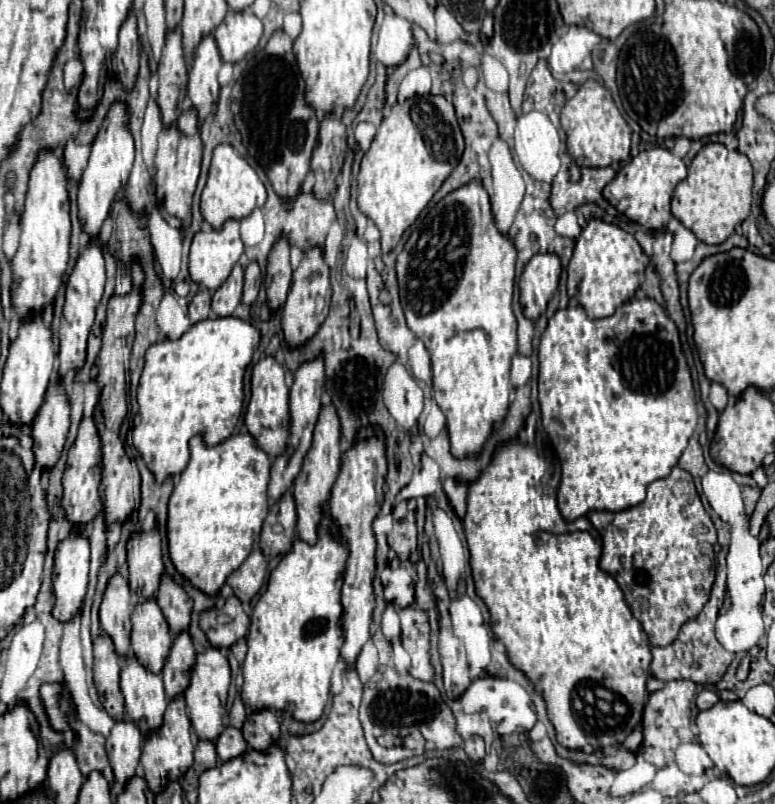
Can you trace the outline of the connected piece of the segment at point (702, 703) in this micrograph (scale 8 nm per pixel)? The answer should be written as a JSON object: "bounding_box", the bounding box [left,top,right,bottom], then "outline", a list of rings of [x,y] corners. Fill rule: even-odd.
{"bounding_box":[696,690,720,710],"outline":[[[702,690],[702,692],[698,694],[698,698],[696,698],[696,706],[698,706],[700,710],[706,710],[706,708],[714,706],[718,700],[720,700],[720,698],[718,698],[718,694],[716,694],[714,690]]]}

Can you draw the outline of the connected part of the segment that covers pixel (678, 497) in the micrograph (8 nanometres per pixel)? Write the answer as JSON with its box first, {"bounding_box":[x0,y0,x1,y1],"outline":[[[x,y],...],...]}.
{"bounding_box":[588,468,716,646],"outline":[[[672,468],[668,478],[656,480],[648,486],[648,496],[642,504],[622,512],[590,512],[588,520],[598,530],[602,540],[600,568],[608,572],[624,592],[624,600],[630,606],[634,618],[646,630],[652,646],[668,646],[676,640],[682,624],[694,620],[710,598],[714,584],[714,544],[716,530],[704,510],[696,492],[692,476],[682,468]]]}

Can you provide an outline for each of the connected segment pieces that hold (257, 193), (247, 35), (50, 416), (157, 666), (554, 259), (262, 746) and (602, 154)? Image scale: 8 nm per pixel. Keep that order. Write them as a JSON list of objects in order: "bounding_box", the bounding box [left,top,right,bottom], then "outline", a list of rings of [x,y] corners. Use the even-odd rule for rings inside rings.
[{"bounding_box":[200,144,266,230],"outline":[[[220,144],[214,148],[212,164],[208,170],[208,182],[202,190],[200,210],[204,220],[214,228],[220,230],[226,220],[242,220],[246,218],[254,208],[262,208],[266,202],[266,188],[258,174],[252,170],[252,166],[228,144]]]},{"bounding_box":[214,10,262,62],"outline":[[[252,10],[228,12],[222,24],[214,30],[214,40],[222,54],[222,62],[238,62],[258,46],[262,36],[262,20]]]},{"bounding_box":[32,380,70,470],"outline":[[[56,380],[48,392],[46,400],[32,424],[32,438],[34,438],[34,460],[38,462],[38,470],[52,470],[64,450],[64,442],[68,436],[68,426],[70,426],[70,406],[64,394],[64,384]]]},{"bounding_box":[132,598,174,674],"outline":[[[154,598],[134,608],[132,626],[132,654],[142,658],[142,666],[150,666],[154,674],[160,674],[166,650],[170,650],[170,642],[174,640]]]},{"bounding_box":[520,254,560,320],"outline":[[[536,254],[520,276],[520,306],[528,320],[544,314],[548,300],[558,288],[560,260],[556,254]]]},{"bounding_box":[242,710,278,750],"outline":[[[272,710],[252,712],[242,728],[244,740],[252,750],[266,750],[270,742],[278,742],[278,718]]]},{"bounding_box":[560,80,630,166],"outline":[[[586,80],[576,96],[566,102],[560,114],[562,128],[568,136],[568,154],[578,166],[610,166],[614,162],[626,162],[630,158],[630,126],[616,108],[610,90],[596,80]]]}]

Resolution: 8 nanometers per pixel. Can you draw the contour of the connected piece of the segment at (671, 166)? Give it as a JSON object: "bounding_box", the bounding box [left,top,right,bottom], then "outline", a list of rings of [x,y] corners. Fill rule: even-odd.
{"bounding_box":[602,148,688,230],"outline":[[[652,148],[640,152],[636,158],[632,158],[612,182],[608,182],[602,190],[602,196],[624,216],[638,222],[640,226],[648,230],[662,230],[666,228],[668,220],[672,218],[670,212],[670,198],[678,182],[686,178],[688,170],[682,158],[674,156],[666,148]]]}

